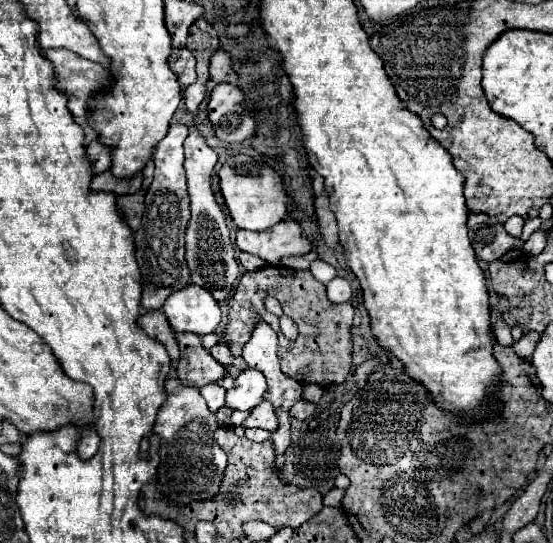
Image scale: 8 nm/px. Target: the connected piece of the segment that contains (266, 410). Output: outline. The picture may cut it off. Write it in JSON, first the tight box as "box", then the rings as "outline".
{"box":[243,402,277,432],"outline":[[[261,402],[249,412],[249,418],[245,418],[243,428],[265,428],[269,432],[275,432],[277,428],[277,416],[269,402]]]}

